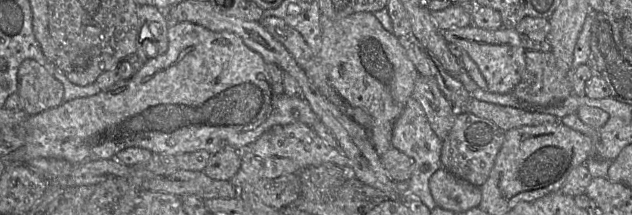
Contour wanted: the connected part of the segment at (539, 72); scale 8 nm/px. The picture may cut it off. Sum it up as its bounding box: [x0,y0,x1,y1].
[511,50,574,108]

